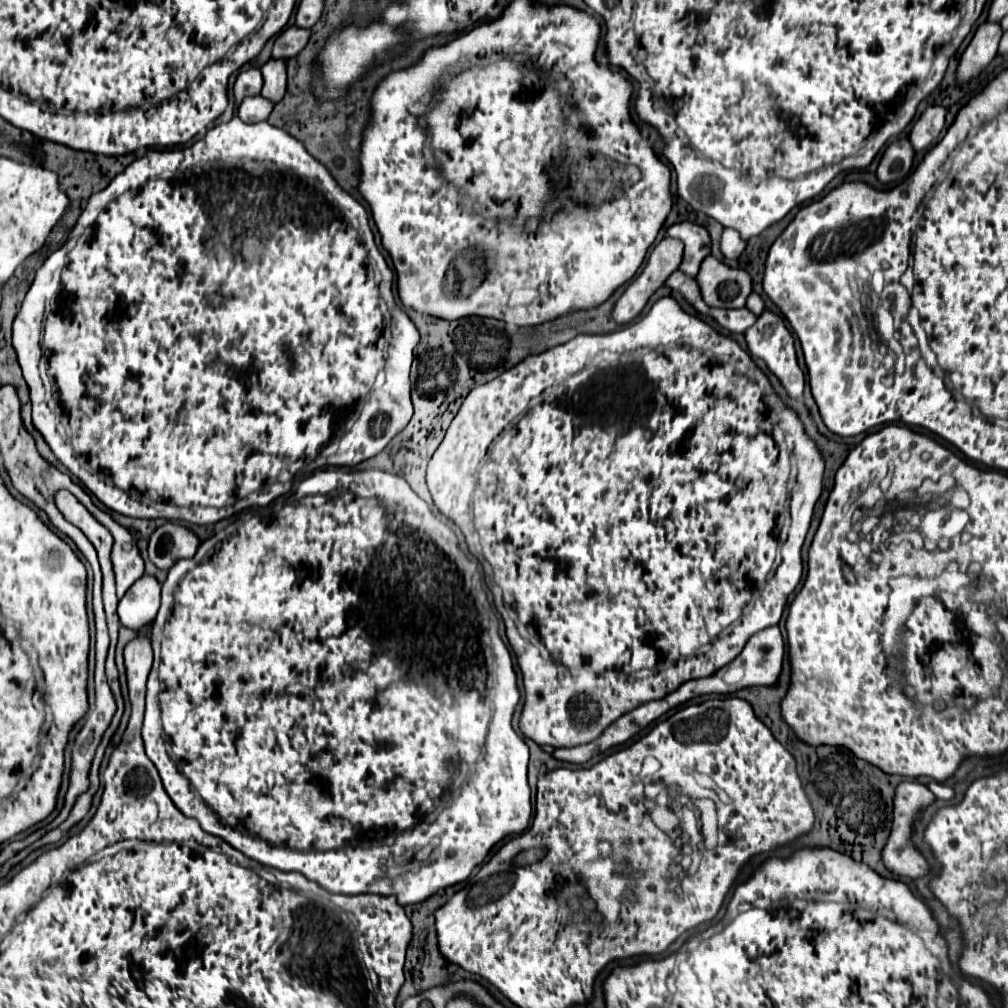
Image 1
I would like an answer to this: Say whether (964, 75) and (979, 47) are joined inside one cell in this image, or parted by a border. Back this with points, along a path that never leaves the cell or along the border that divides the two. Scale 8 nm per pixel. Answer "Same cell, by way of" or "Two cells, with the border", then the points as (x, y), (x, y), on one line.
Same cell, by way of (975, 67)

